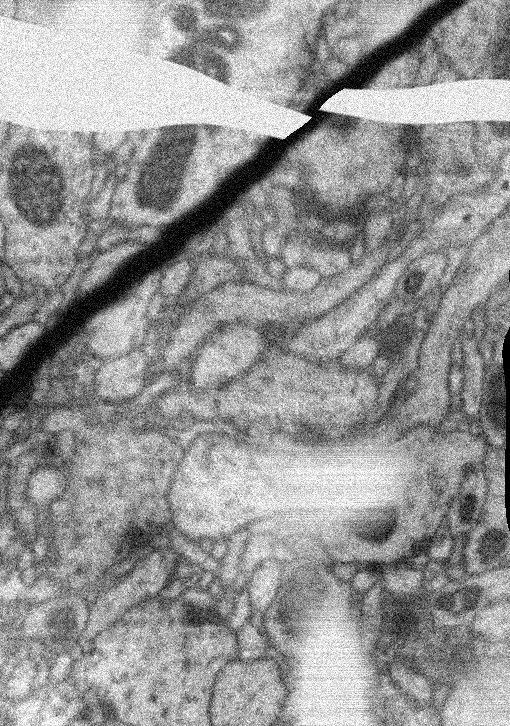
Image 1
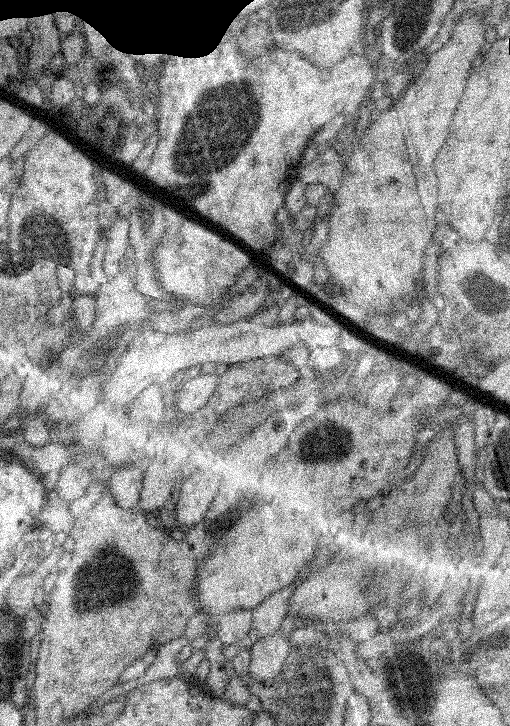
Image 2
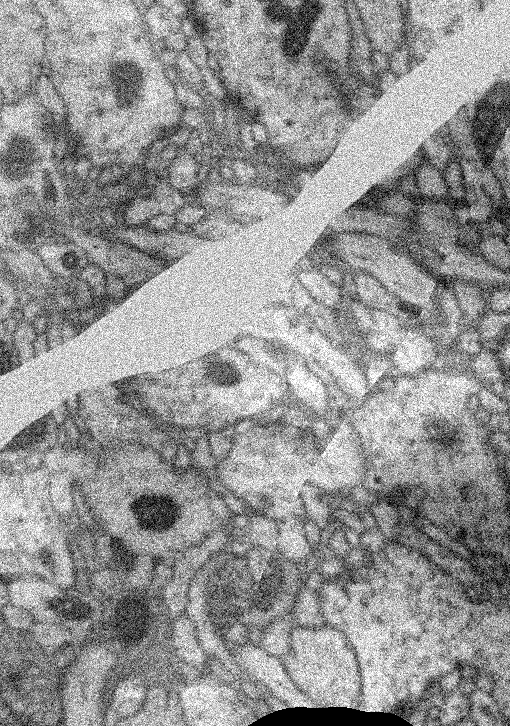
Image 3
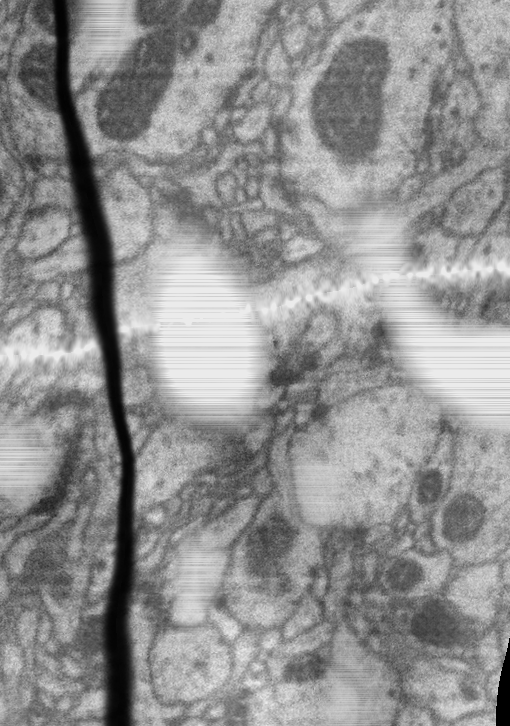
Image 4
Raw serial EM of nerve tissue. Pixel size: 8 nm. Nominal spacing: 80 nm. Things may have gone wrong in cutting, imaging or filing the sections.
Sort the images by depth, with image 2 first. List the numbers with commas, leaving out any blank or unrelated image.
2, 3, 1, 4

